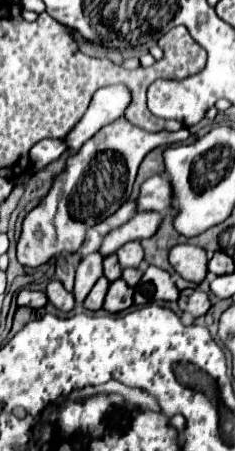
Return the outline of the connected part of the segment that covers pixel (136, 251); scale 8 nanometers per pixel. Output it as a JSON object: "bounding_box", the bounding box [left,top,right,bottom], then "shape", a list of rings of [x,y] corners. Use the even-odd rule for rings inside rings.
{"bounding_box":[117,241,145,269],"shape":[[[131,241],[131,243],[125,243],[117,251],[117,257],[119,257],[119,263],[121,263],[123,269],[127,269],[127,267],[141,267],[141,263],[145,259],[145,251],[143,251],[139,241]]]}

